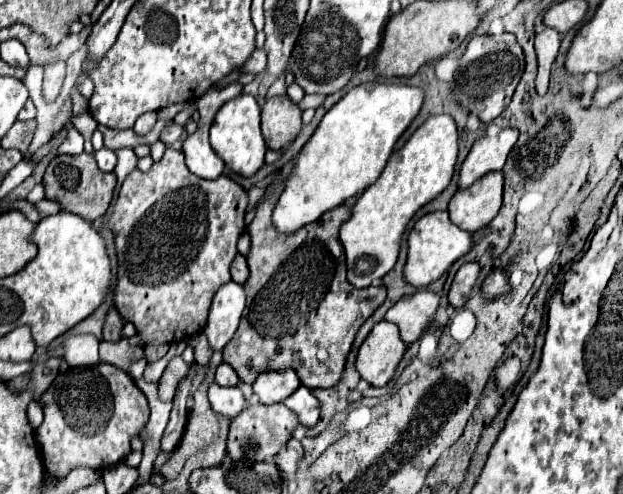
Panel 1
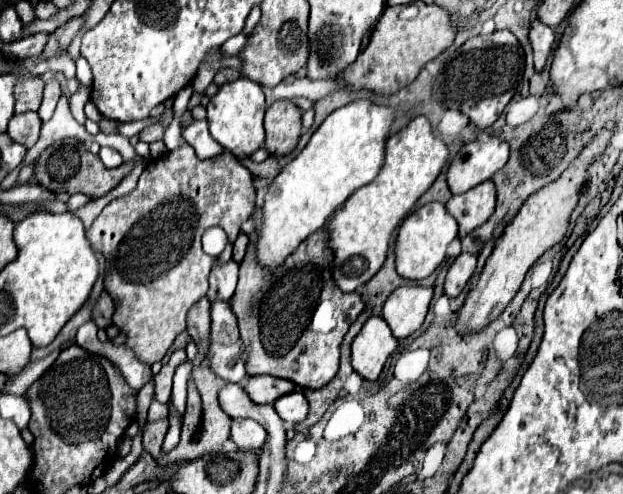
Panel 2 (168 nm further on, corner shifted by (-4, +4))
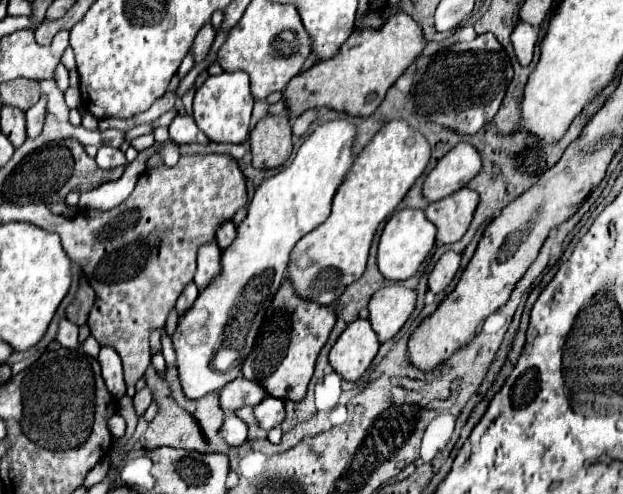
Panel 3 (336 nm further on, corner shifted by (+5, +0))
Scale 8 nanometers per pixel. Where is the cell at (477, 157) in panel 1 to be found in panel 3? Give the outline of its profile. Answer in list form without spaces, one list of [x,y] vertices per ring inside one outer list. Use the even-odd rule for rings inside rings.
[[[471,143],[455,145],[427,175],[423,195],[429,201],[439,201],[465,187],[483,169],[483,157]]]

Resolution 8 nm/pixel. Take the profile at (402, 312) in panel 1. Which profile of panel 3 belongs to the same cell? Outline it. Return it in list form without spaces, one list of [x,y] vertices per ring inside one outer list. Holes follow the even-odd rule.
[[[387,285],[379,289],[369,301],[369,321],[385,343],[393,339],[405,321],[413,315],[417,303],[417,293],[403,285]]]

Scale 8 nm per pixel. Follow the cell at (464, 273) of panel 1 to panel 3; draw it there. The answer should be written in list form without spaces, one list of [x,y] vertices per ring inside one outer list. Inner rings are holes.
[[[447,251],[435,265],[435,269],[429,275],[429,289],[433,293],[441,293],[447,289],[447,285],[453,281],[455,273],[459,271],[461,255],[455,251]]]

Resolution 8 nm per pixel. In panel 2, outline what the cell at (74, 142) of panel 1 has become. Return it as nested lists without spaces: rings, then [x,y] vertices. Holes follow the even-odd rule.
[[[80,83],[78,91],[72,93],[70,99],[68,99],[68,101],[70,101],[70,111],[72,111],[72,115],[74,115],[74,119],[76,119],[78,123],[84,123],[84,121],[86,121],[84,105],[86,105],[88,99],[90,99],[90,89],[88,89],[86,85],[82,85],[82,83]]]

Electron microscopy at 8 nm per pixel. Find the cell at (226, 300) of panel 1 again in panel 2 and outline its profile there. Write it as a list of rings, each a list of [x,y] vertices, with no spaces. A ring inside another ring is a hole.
[[[230,259],[228,263],[216,263],[210,275],[210,289],[208,299],[210,301],[228,301],[234,295],[238,283],[238,263]]]

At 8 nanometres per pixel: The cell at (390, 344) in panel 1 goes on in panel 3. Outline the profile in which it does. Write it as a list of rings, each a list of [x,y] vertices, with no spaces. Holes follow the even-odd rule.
[[[355,319],[337,339],[329,353],[335,373],[347,381],[357,381],[379,351],[379,339],[367,319]]]

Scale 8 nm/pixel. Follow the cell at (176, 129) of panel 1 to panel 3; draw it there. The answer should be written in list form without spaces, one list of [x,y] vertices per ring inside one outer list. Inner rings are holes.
[[[107,129],[107,131],[103,131],[103,139],[105,139],[105,145],[121,147],[125,143],[125,133],[117,131],[117,129]]]

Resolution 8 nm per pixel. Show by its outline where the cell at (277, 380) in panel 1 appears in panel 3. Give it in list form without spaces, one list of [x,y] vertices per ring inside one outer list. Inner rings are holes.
[[[239,375],[239,379],[231,381],[227,387],[221,389],[221,407],[227,413],[233,413],[235,409],[241,409],[245,405],[259,405],[263,399],[267,397],[267,391],[263,391],[263,387],[255,381],[247,381],[243,375]]]

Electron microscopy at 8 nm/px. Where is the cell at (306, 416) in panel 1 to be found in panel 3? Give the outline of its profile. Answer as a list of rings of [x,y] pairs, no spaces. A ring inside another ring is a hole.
[[[265,397],[255,407],[255,419],[259,419],[259,425],[265,431],[271,431],[273,427],[281,425],[283,419],[285,419],[285,401],[275,399],[275,397]]]

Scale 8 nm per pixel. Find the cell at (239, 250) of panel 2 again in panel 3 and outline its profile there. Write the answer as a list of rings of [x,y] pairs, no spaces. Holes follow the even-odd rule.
[[[231,221],[223,223],[223,227],[219,227],[219,231],[217,231],[217,245],[219,245],[219,249],[221,249],[221,251],[229,249],[231,243],[235,241],[235,237],[237,237],[235,225],[233,225]]]

